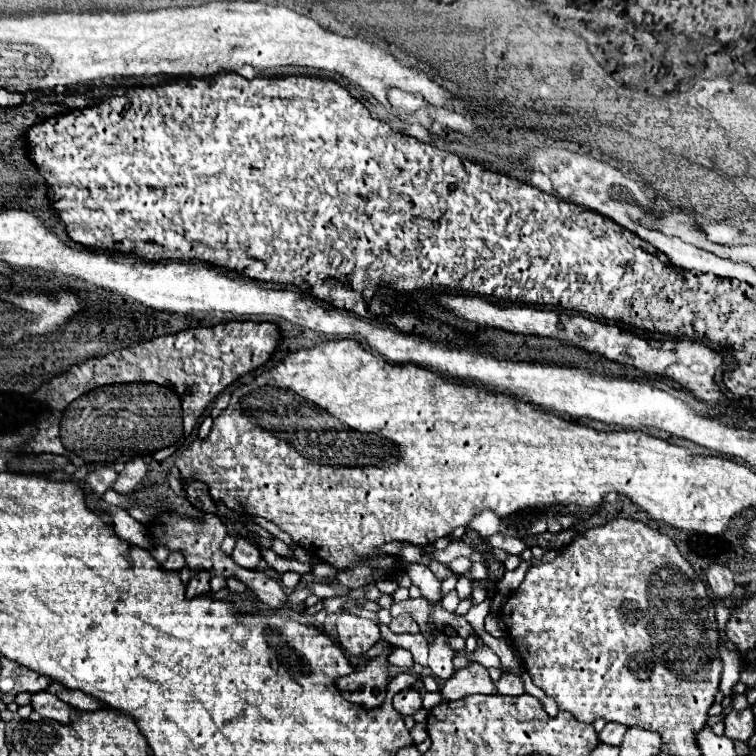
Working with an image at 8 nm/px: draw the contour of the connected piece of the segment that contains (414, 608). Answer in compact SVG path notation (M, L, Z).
M408 598L404 602L394 602L390 608L392 616L398 614L412 614L412 618L420 624L420 632L428 640L428 644L434 644L436 632L444 632L446 626L452 626L462 638L470 636L474 630L466 622L464 616L458 616L454 612L446 612L440 602L430 604L428 598Z

